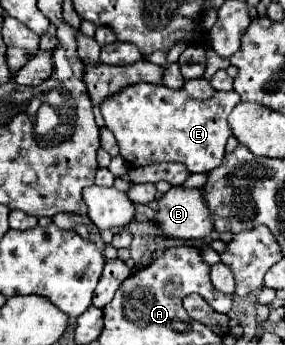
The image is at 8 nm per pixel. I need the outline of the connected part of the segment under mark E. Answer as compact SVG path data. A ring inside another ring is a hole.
M136 83L120 89L100 105L106 127L114 133L120 155L134 167L160 161L180 161L192 173L208 173L220 165L224 147L232 129L228 115L240 103L236 91L216 91L210 99L190 99L182 89L174 91L164 85Z

